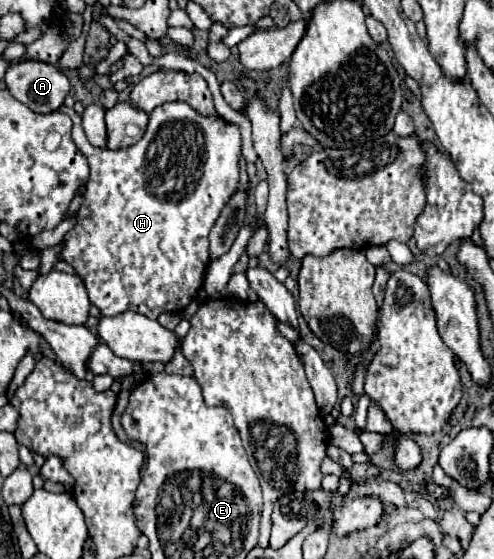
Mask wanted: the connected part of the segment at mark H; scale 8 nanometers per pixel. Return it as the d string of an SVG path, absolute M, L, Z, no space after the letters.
M165 102L161 106L157 106L151 114L149 114L149 126L143 134L143 138L127 148L127 150L119 150L119 152L111 152L107 148L95 148L89 144L89 140L85 138L85 132L81 128L81 116L73 110L73 108L59 108L59 111L65 112L71 116L73 120L73 140L77 144L77 148L81 150L81 154L87 158L89 168L91 168L91 176L89 182L85 184L85 194L83 194L83 204L77 212L77 222L75 226L65 234L63 242L61 242L61 252L59 252L59 260L65 260L67 264L73 266L73 270L81 276L89 300L93 306L97 306L101 310L103 316L115 316L119 312L125 310L135 310L139 314L145 314L147 318L157 318L163 312L183 312L191 300L195 298L197 290L203 284L203 276L209 264L209 230L215 224L221 208L227 204L227 200L231 198L231 194L237 190L239 184L239 156L241 156L241 134L239 128L235 124L229 124L221 118L205 118L199 112L195 112L189 104L185 102Z

